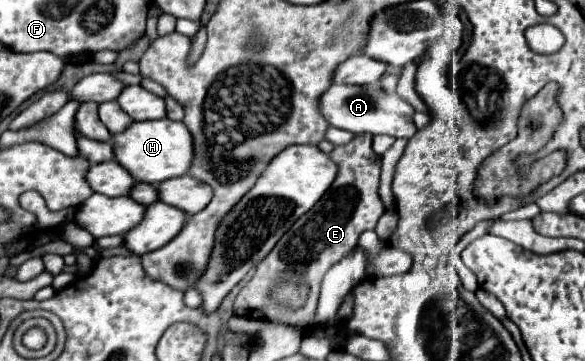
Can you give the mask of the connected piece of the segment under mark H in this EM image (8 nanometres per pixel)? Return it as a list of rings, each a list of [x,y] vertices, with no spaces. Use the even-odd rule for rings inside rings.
[[[169,118],[149,120],[149,122],[133,122],[127,130],[113,134],[111,138],[115,160],[137,180],[147,184],[161,184],[163,180],[177,178],[187,174],[189,164],[193,160],[193,138],[183,122],[175,122]]]

